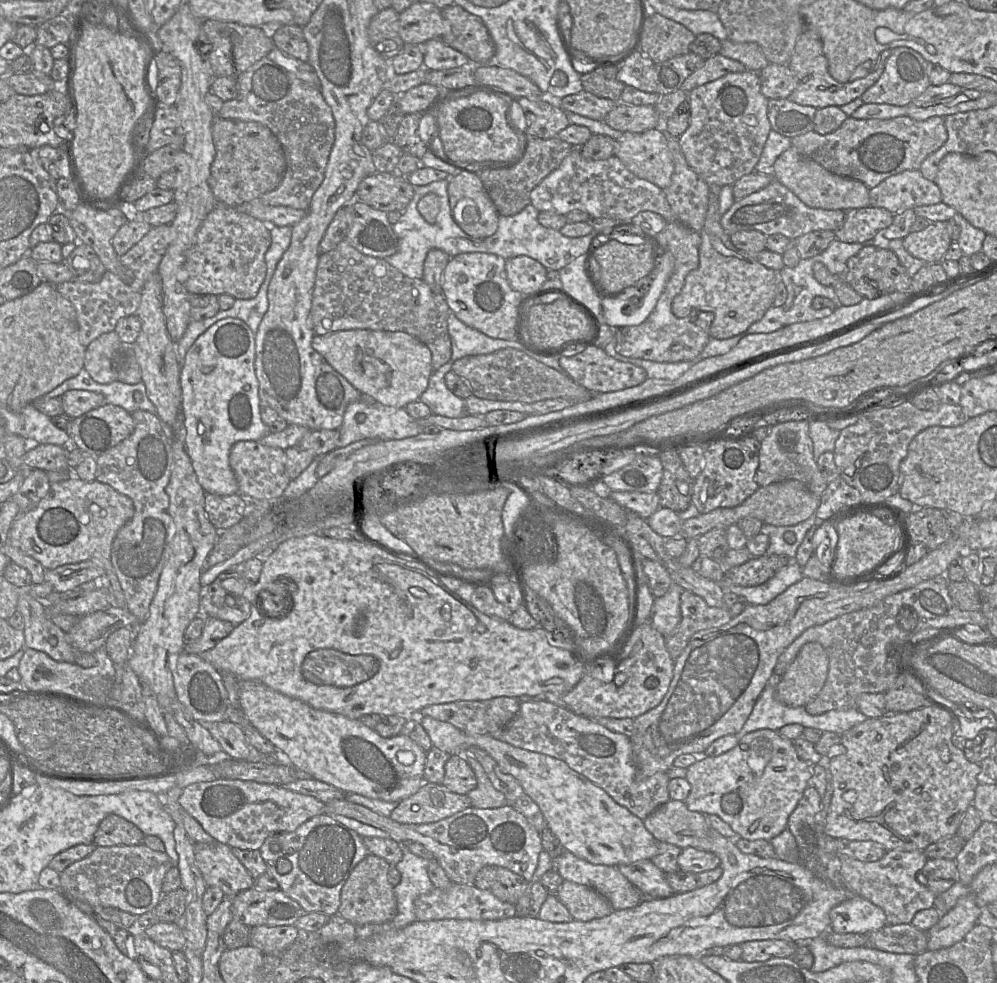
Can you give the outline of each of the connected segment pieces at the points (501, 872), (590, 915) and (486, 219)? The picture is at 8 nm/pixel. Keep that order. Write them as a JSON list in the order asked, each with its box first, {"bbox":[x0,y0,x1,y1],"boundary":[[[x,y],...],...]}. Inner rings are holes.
[{"bbox":[474,866,530,904],"boundary":[[[485,866],[480,869],[474,885],[511,904],[516,904],[530,887],[530,883],[522,876],[500,866]]]},{"bbox":[555,880,614,922],"boundary":[[[568,880],[563,881],[555,895],[575,920],[586,922],[614,911],[610,902],[596,890]]]},{"bbox":[448,169,499,238],"boundary":[[[463,169],[449,177],[448,196],[451,214],[461,229],[473,238],[486,238],[493,235],[499,222],[499,213],[486,192],[479,173]]]}]

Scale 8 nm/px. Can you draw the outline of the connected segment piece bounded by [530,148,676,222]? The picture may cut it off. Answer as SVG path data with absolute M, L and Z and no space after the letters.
M574 148L559 167L531 191L530 204L539 212L566 215L572 210L581 210L591 217L617 220L632 220L642 211L652 211L660 214L667 222L676 221L662 188L636 177L617 156L589 160L581 155L579 148Z

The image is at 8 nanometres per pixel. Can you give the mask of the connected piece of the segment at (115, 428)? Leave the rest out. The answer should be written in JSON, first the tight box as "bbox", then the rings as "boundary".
{"bbox":[65,403,134,459],"boundary":[[[106,403],[73,418],[65,431],[71,445],[97,459],[133,433],[134,420],[122,407]]]}

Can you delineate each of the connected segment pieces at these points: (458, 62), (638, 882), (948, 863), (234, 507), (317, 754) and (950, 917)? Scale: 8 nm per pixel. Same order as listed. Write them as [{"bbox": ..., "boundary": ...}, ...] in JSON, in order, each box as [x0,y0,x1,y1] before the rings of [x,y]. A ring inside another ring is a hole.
[{"bbox":[422,39,470,70],"boundary":[[[431,39],[422,46],[423,67],[427,70],[447,70],[470,63],[462,52],[448,46],[442,39]]]},{"bbox":[617,860,675,898],"boundary":[[[651,860],[621,864],[617,868],[644,897],[667,898],[675,894],[666,879],[666,873],[655,866]]]},{"bbox":[917,859,958,896],"boundary":[[[928,859],[917,880],[936,896],[941,895],[958,882],[956,859]]]},{"bbox":[205,493,246,531],"boundary":[[[206,493],[205,512],[209,521],[219,531],[238,523],[245,511],[246,502],[240,494],[216,495]]]},{"bbox":[238,681,427,802],"boundary":[[[238,681],[239,707],[284,759],[308,777],[343,791],[397,802],[416,793],[424,783],[427,752],[408,736],[380,736],[359,719],[315,709],[254,681]]]},{"bbox":[927,896,980,951],"boundary":[[[974,896],[959,899],[954,908],[927,931],[927,950],[938,951],[961,941],[977,924],[980,912]]]}]

